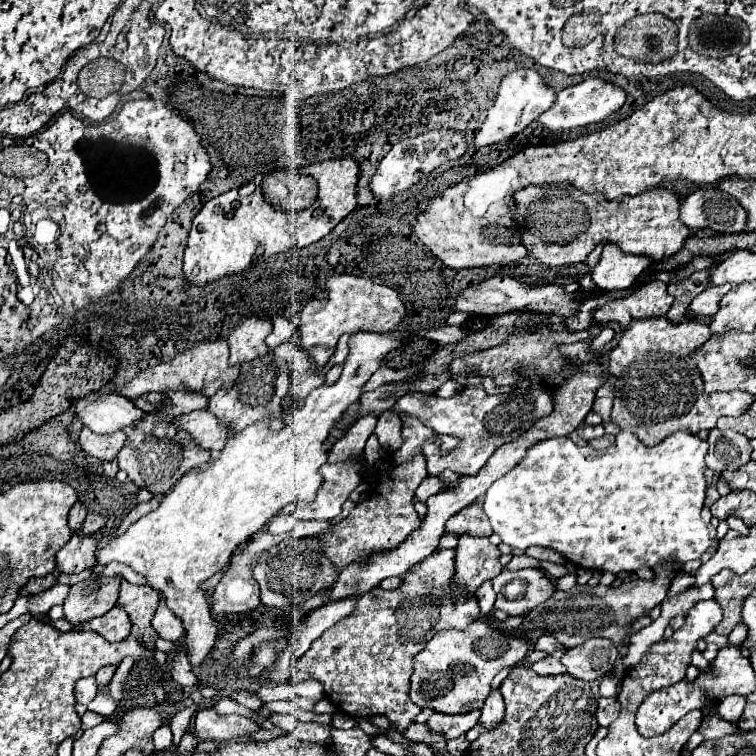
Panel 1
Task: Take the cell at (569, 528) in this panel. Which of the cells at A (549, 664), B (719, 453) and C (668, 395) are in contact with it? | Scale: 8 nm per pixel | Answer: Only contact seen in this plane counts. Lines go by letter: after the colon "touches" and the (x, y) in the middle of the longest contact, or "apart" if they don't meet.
A: apart
B: touches (706, 453)
C: touches (658, 441)

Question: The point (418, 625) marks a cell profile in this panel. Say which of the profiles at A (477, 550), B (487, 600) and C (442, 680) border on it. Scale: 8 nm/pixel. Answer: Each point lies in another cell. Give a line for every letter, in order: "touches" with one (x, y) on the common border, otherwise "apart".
A: touches (452, 577)
B: touches (477, 605)
C: touches (422, 649)

